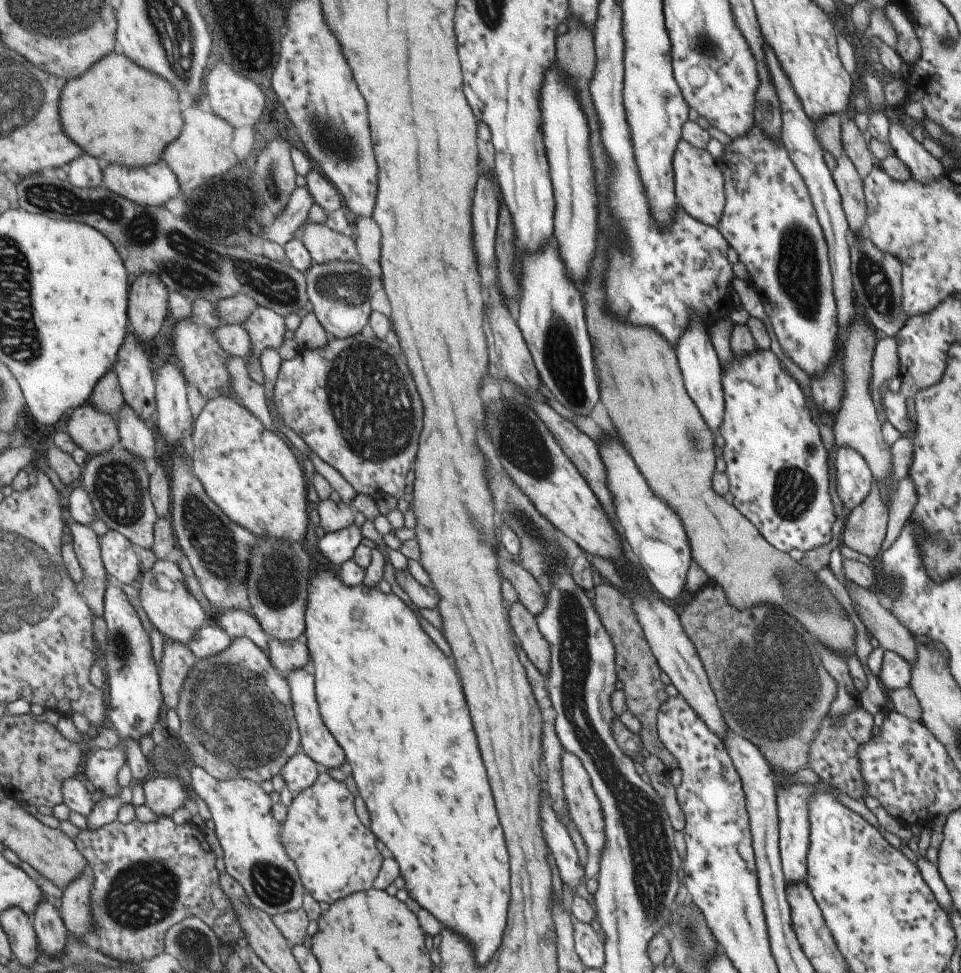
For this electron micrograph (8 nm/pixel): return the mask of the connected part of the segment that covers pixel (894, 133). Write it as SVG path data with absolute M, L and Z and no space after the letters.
M901 105L887 110L890 115L888 126L888 143L895 155L910 172L910 178L921 184L929 184L943 176L945 168L935 157L931 156L921 143L911 137L910 130L895 118L894 110L901 110Z

